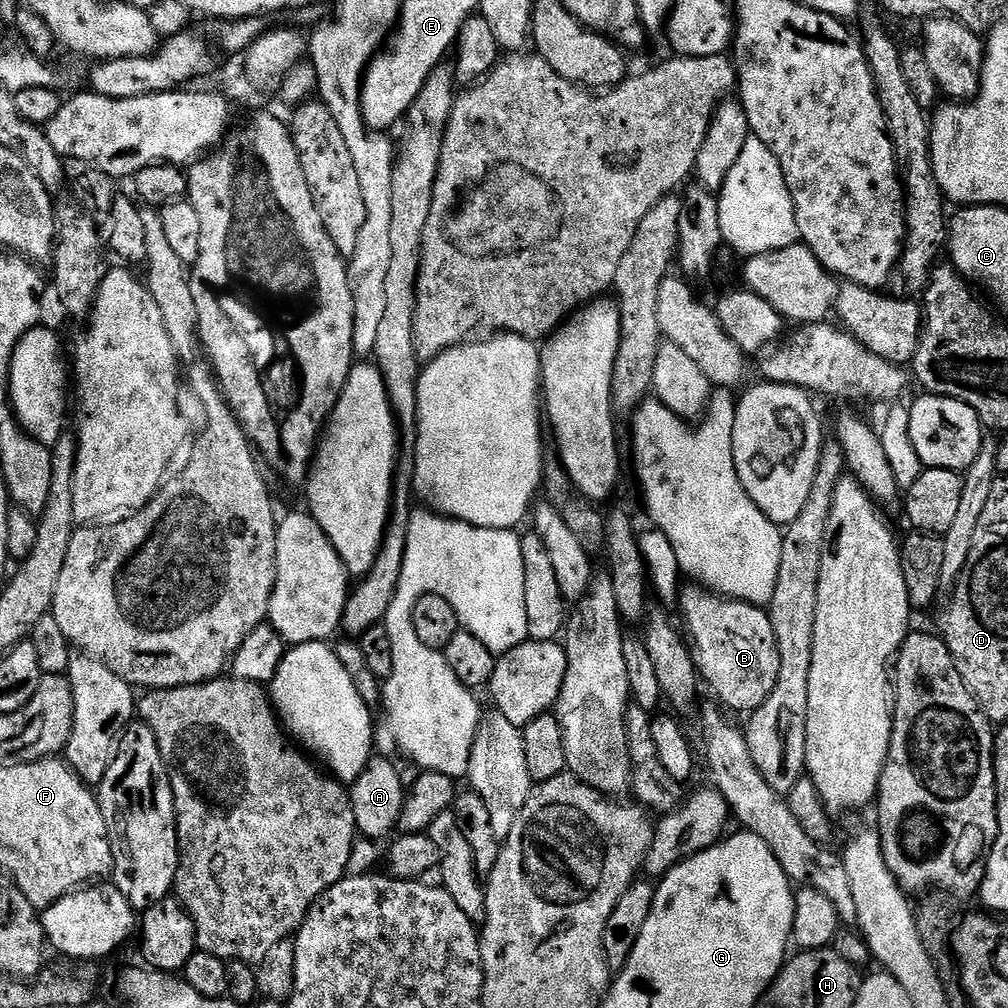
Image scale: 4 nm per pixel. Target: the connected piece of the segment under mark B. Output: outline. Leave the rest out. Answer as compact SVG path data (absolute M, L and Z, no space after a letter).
M688 586L679 593L678 609L684 615L683 631L687 643L692 650L692 661L696 664L699 679L712 687L712 692L721 700L725 709L733 708L736 712L751 714L774 690L778 682L778 642L774 638L774 626L770 622L767 611L755 604L746 604L742 600L730 600L726 596L718 596L699 586Z

